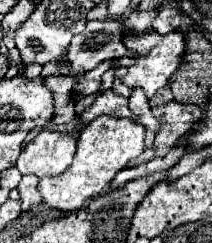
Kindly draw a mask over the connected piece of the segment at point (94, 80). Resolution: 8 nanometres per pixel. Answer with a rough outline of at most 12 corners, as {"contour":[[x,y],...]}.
{"contour":[[113,62],[89,70],[73,88],[75,98],[97,92]]}

